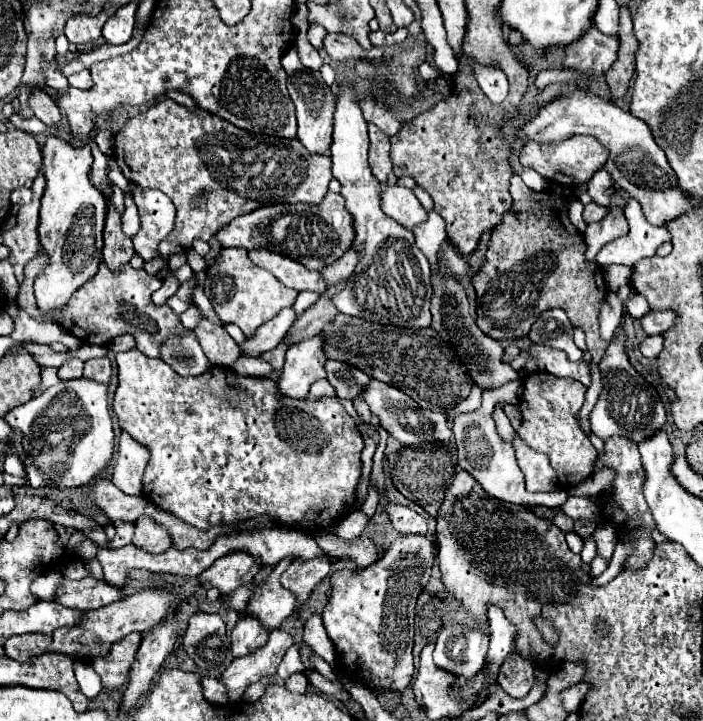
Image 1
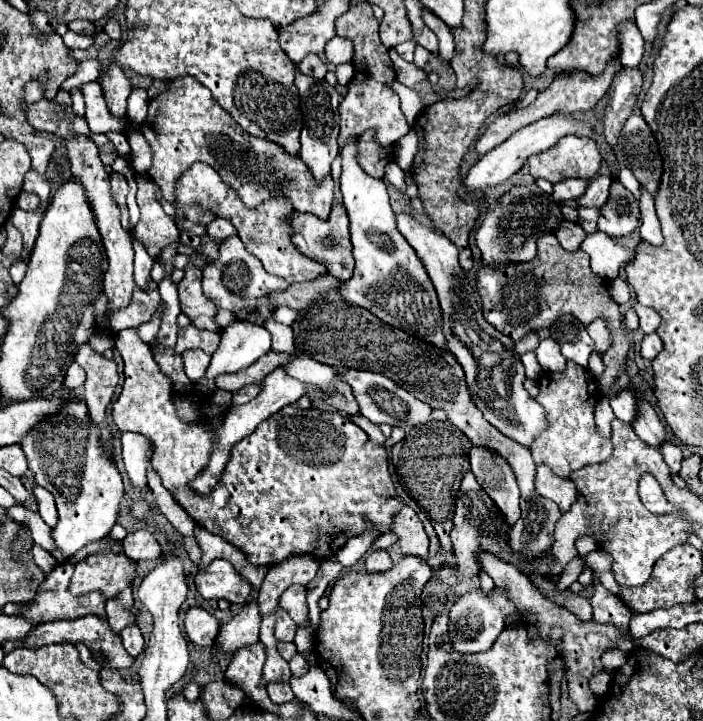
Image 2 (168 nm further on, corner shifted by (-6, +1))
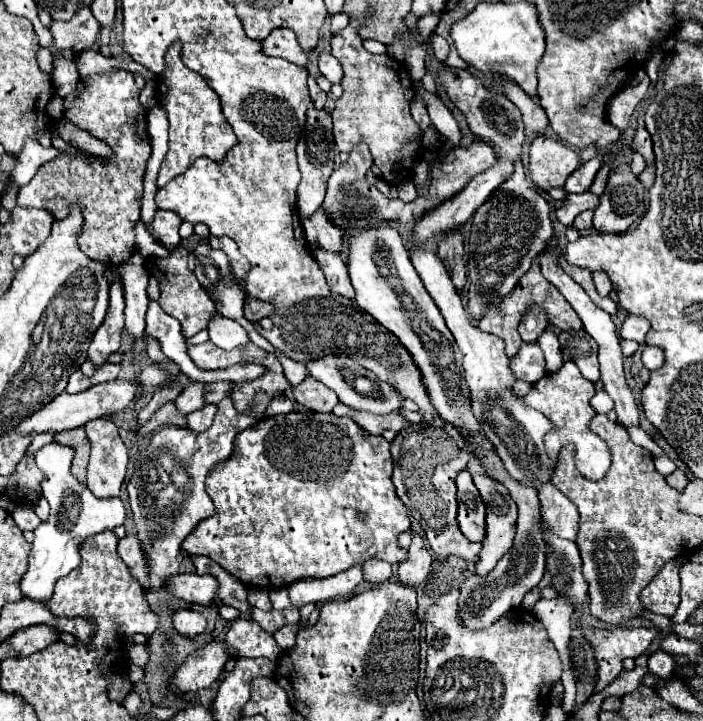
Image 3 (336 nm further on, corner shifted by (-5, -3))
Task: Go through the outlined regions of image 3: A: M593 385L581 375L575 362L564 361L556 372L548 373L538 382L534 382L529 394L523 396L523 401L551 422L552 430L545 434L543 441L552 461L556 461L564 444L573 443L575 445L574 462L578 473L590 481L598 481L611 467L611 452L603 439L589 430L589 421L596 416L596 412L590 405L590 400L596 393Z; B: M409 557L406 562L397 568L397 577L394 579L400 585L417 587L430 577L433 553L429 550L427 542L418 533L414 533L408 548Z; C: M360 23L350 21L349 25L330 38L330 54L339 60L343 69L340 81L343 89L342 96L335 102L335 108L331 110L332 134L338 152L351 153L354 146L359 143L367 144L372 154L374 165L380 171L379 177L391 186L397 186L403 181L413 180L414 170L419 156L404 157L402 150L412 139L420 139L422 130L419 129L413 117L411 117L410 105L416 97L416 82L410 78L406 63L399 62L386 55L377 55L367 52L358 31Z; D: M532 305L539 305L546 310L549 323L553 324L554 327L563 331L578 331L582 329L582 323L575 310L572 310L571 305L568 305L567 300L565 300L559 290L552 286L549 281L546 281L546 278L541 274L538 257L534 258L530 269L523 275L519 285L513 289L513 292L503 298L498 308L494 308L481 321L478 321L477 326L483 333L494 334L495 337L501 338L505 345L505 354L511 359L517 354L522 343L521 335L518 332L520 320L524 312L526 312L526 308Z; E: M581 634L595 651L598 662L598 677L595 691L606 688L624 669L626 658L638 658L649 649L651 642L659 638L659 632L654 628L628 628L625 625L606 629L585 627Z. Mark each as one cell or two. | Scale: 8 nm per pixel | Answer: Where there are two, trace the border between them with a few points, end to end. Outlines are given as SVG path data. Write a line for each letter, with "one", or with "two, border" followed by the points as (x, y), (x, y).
A: one
B: one
C: one
D: one
E: one

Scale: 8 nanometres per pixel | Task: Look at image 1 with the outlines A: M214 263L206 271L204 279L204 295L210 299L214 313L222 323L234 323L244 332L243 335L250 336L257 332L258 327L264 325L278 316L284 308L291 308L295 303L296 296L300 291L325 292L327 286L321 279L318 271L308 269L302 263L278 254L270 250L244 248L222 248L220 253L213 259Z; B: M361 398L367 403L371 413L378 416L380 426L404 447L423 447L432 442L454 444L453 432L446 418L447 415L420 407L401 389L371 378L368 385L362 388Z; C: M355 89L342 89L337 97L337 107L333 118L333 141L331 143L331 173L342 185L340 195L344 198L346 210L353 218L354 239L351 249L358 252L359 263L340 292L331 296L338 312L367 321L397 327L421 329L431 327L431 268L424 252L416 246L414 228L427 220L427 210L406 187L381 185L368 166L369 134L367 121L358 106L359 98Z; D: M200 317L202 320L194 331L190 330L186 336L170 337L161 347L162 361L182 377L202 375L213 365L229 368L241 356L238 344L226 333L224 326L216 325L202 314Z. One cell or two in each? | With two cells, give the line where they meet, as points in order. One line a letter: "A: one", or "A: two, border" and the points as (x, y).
A: two, border (249, 250), (247, 255), (258, 266), (271, 272), (283, 284), (298, 291)
B: one
C: two, border (382, 185), (380, 208), (411, 233)
D: two, border (193, 331), (199, 347), (213, 364)

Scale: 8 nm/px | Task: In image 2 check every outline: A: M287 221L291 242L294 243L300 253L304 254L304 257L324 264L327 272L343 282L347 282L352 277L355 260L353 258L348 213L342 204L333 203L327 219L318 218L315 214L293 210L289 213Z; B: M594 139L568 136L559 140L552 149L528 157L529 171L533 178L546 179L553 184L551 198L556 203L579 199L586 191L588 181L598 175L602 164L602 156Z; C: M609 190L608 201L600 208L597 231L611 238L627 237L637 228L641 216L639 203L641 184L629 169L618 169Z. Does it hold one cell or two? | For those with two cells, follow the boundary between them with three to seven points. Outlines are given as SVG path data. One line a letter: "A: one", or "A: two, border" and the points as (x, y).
A: one
B: two, border (587, 182), (583, 178), (569, 178), (553, 185)
C: two, border (615, 178), (627, 190), (637, 202)

